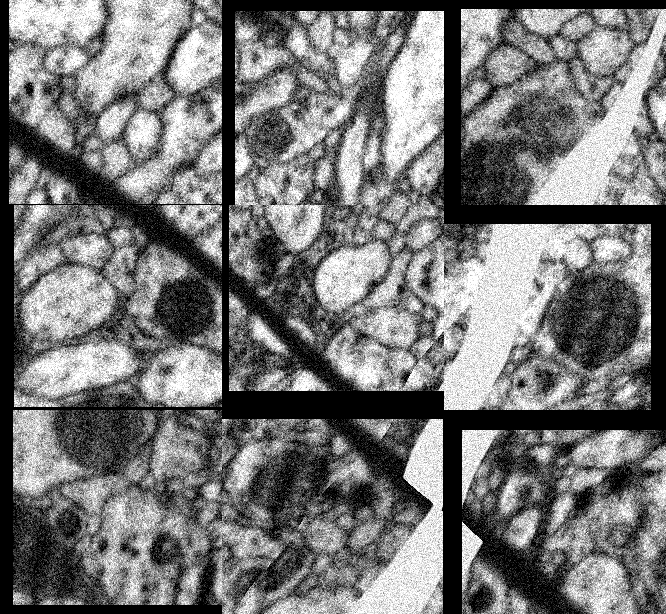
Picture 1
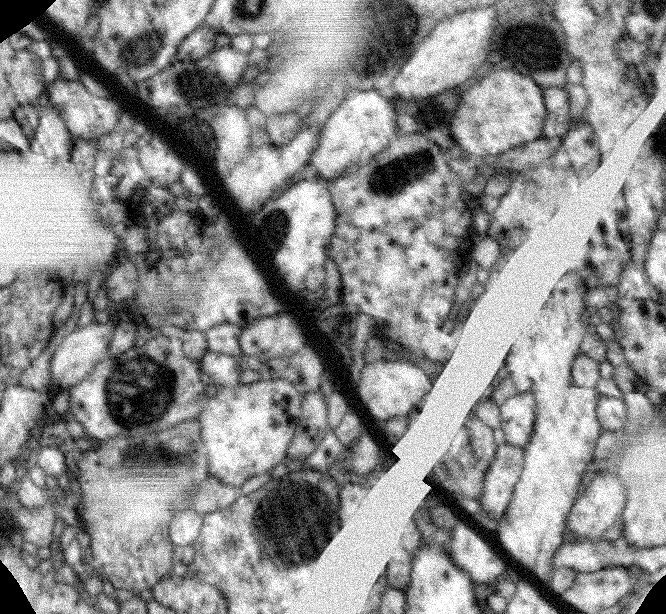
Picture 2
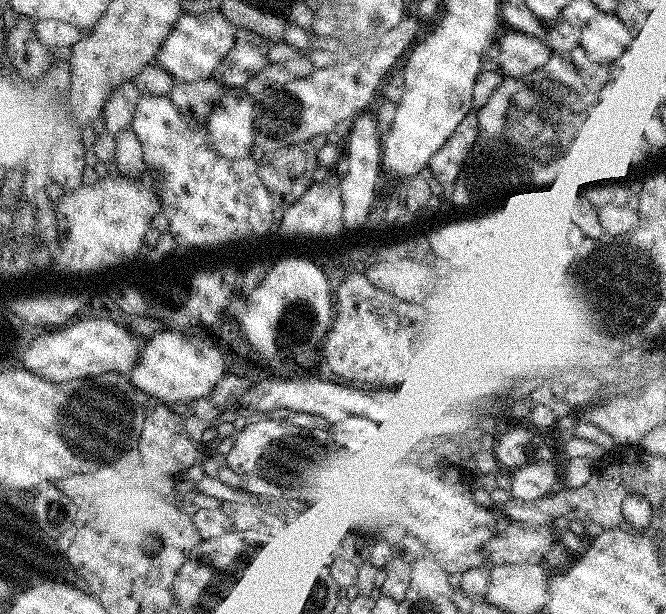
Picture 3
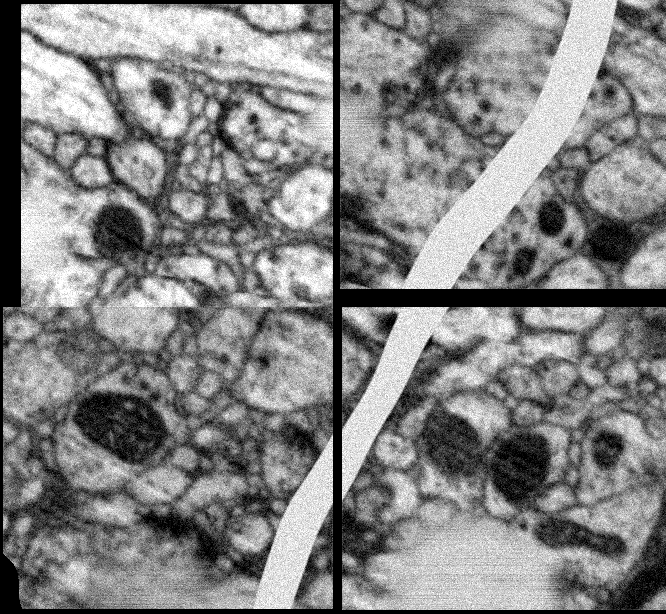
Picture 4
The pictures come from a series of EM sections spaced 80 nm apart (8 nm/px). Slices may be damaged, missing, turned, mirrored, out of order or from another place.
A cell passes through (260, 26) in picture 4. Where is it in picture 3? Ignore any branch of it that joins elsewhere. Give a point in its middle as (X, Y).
(202, 40)

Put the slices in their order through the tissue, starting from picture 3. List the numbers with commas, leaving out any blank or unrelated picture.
3, 1, 2, 4

